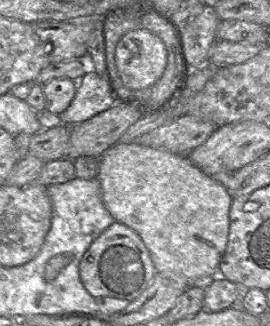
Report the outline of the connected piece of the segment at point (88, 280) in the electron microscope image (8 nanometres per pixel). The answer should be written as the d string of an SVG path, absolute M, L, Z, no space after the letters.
M114 222L93 241L79 264L81 282L95 299L112 297L131 302L144 292L156 274L151 255L140 236L119 222Z

